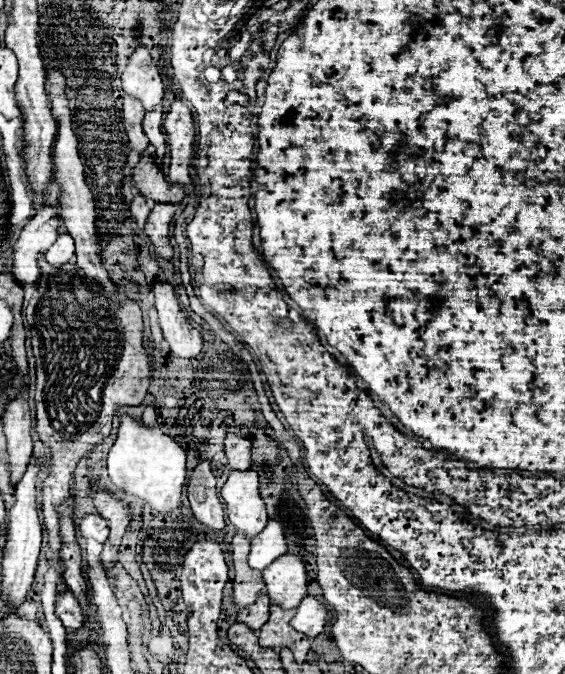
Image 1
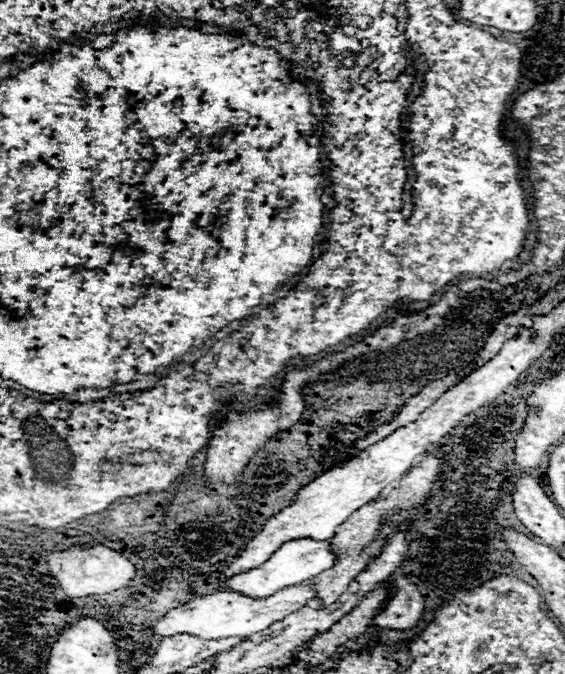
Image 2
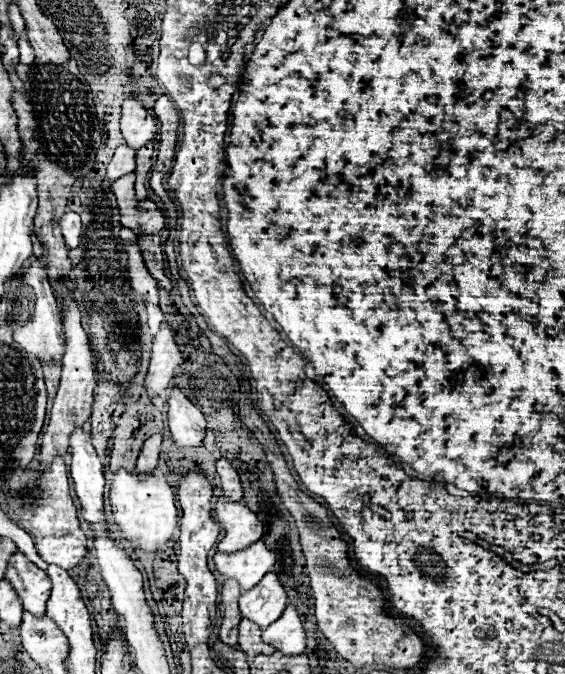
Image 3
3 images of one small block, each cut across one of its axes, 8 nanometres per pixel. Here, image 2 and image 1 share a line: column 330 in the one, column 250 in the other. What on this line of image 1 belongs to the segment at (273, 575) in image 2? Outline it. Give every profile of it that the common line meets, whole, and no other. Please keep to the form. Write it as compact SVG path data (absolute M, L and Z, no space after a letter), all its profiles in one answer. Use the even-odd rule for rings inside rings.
M270 520L266 528L256 538L252 538L252 550L248 556L248 564L254 570L264 570L278 556L286 552L288 552L288 546L284 538L284 526L280 526L280 522L276 520Z

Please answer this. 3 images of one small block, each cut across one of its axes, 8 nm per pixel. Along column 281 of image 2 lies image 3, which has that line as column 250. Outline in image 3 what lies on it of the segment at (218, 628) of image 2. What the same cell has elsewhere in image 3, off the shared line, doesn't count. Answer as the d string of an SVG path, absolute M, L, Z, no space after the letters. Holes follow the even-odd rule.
M270 572L264 580L256 584L256 588L244 592L238 604L242 618L256 622L260 628L266 628L280 618L280 614L288 604L288 598L276 574Z

